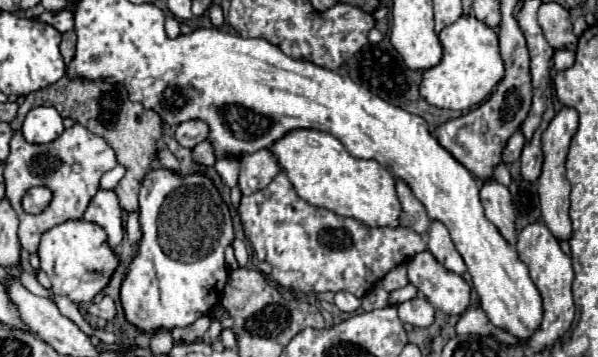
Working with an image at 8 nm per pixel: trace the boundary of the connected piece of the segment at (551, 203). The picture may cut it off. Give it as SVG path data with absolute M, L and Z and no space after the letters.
M562 107L554 119L550 121L548 129L542 133L542 151L544 151L544 165L542 173L538 177L538 195L540 195L540 205L542 205L542 219L550 233L558 239L568 241L572 235L572 225L568 217L568 207L570 207L570 183L566 179L566 155L570 141L578 129L578 113L572 107Z

